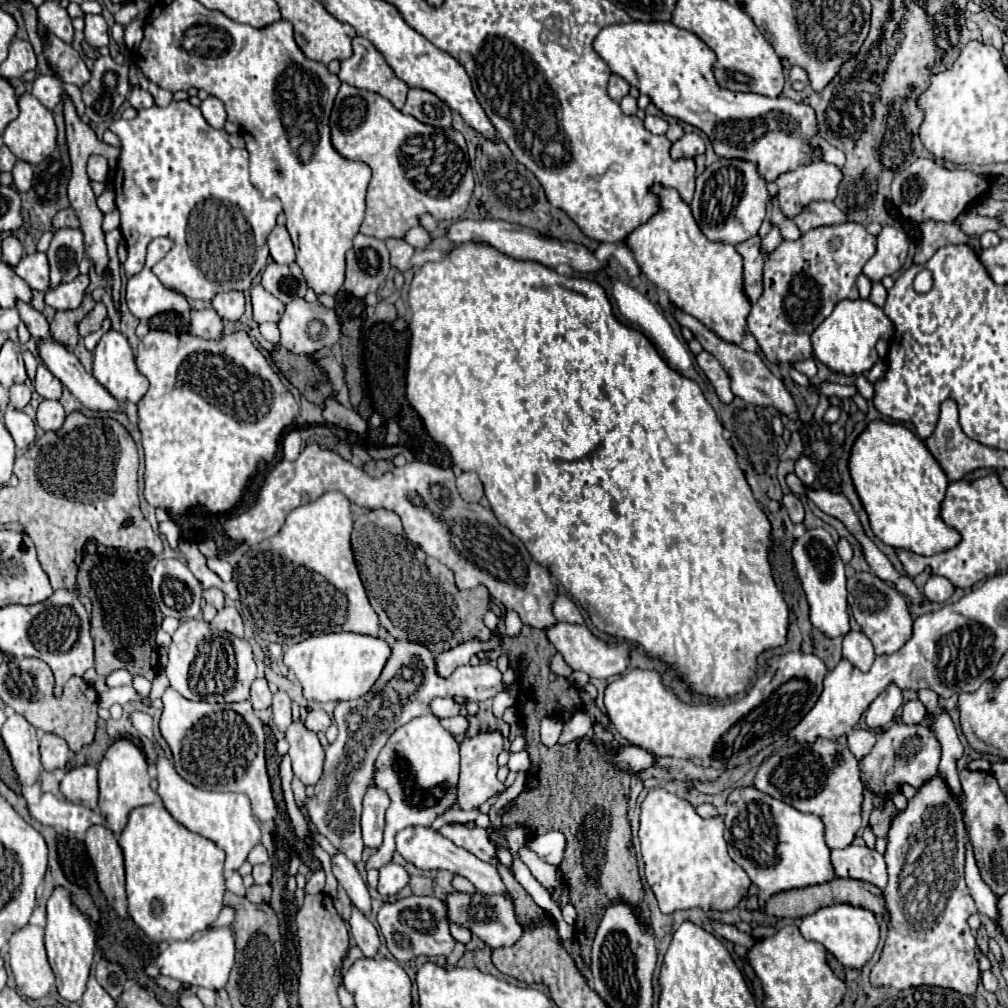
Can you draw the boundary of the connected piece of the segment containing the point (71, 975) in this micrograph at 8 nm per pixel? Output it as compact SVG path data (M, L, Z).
M56 888L52 892L48 900L46 916L48 916L48 922L46 922L44 942L46 942L48 962L56 974L58 994L68 1002L80 1002L86 990L86 982L88 982L94 952L96 952L96 934L92 930L90 918L72 906L70 894L64 888Z

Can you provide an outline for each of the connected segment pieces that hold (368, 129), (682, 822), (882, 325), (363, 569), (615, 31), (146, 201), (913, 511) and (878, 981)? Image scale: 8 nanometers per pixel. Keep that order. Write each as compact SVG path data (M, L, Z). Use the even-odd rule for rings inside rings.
M350 84L340 86L328 124L334 150L346 160L366 162L372 170L372 184L366 196L366 216L360 226L360 232L364 236L372 236L378 240L404 238L410 228L420 226L420 216L424 214L432 214L438 222L444 220L454 222L464 214L468 200L472 196L474 176L468 164L468 148L464 136L458 130L438 128L436 132L434 126L422 124L414 116L396 110L386 98L374 92L354 88Z
M666 790L648 792L646 800L642 802L642 814L640 814L640 846L642 846L644 868L646 868L646 882L652 888L662 914L670 914L676 910L690 910L690 908L700 908L704 912L732 910L748 894L750 878L728 856L726 840L722 834L724 834L722 816L704 820L696 814L690 802L678 798L676 794L670 794Z
M840 300L834 312L812 332L812 348L816 360L826 364L836 374L860 376L880 360L876 352L878 338L890 340L892 334L892 320L882 308L874 306L870 300Z
M372 510L362 514L354 522L352 532L352 550L360 570L360 578L368 592L370 604L380 618L380 624L396 638L396 640L410 640L418 644L426 644L432 654L446 652L466 640L488 640L490 630L484 624L484 614L488 610L490 592L484 586L476 586L470 590L460 590L454 584L454 572L446 568L442 562L428 558L422 548L410 544L406 532L402 528L400 518L390 510Z
M668 22L614 24L606 26L598 34L594 40L594 50L614 74L622 76L630 86L636 86L640 94L650 96L664 116L672 116L700 128L710 138L714 152L720 158L754 160L754 164L758 164L758 174L766 182L776 180L778 172L790 172L794 164L802 164L802 156L814 156L814 160L822 160L822 152L810 144L810 140L818 136L818 124L810 104L800 104L790 98L768 98L752 92L730 92L726 88L718 88L718 82L714 80L714 50L688 30Z
M170 102L168 106L152 106L138 110L134 120L114 120L110 130L118 134L122 142L114 192L120 212L120 230L128 248L128 258L122 264L126 276L132 278L144 268L146 246L152 238L172 238L172 250L152 266L152 272L160 282L180 292L186 298L212 300L220 292L248 290L252 280L260 274L268 260L266 238L276 226L276 218L282 212L280 202L266 200L250 182L250 154L246 148L232 148L224 130L210 128L200 108L190 102Z
M872 420L852 444L848 470L852 484L862 500L862 506L870 518L872 532L884 544L892 548L906 548L922 556L930 556L948 550L960 542L960 534L954 528L946 526L940 518L940 502L948 488L948 478L930 454L930 450L926 448L926 444L916 434L912 434L912 430L908 430L904 424Z
M940 774L926 780L916 794L908 800L906 808L896 812L888 830L888 846L884 852L888 866L888 886L884 888L886 908L890 912L888 938L882 948L880 960L872 968L870 980L874 986L892 986L898 990L910 986L942 986L954 988L962 994L974 996L980 970L976 960L976 940L968 926L968 916L976 912L976 904L964 882L964 858L966 858L966 822L960 800L950 792L946 780Z

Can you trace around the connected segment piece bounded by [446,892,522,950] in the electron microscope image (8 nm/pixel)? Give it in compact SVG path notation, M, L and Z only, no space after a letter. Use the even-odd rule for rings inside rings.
M458 892L458 894L448 896L446 906L448 906L450 922L458 922L458 924L466 926L470 932L480 936L480 940L486 946L490 946L492 950L502 948L502 946L514 946L522 936L522 928L516 922L516 918L512 916L512 906L500 906L500 908L490 910L490 896L484 896L484 894L468 896L464 892ZM490 912L492 912L492 916L490 916Z

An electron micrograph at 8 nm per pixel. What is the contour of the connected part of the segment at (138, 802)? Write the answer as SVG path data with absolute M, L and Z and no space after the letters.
M118 738L106 750L106 754L98 766L98 784L100 784L100 812L102 812L102 816L106 816L108 828L116 836L124 830L128 816L134 808L160 802L160 796L150 788L146 756L140 750L140 746L136 746L128 738Z

